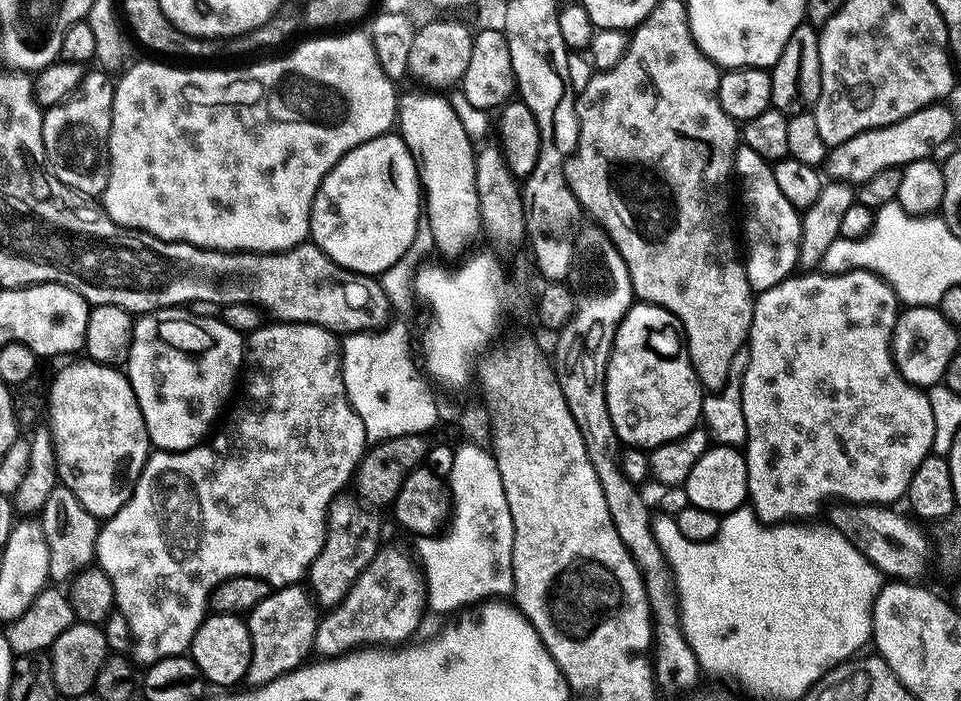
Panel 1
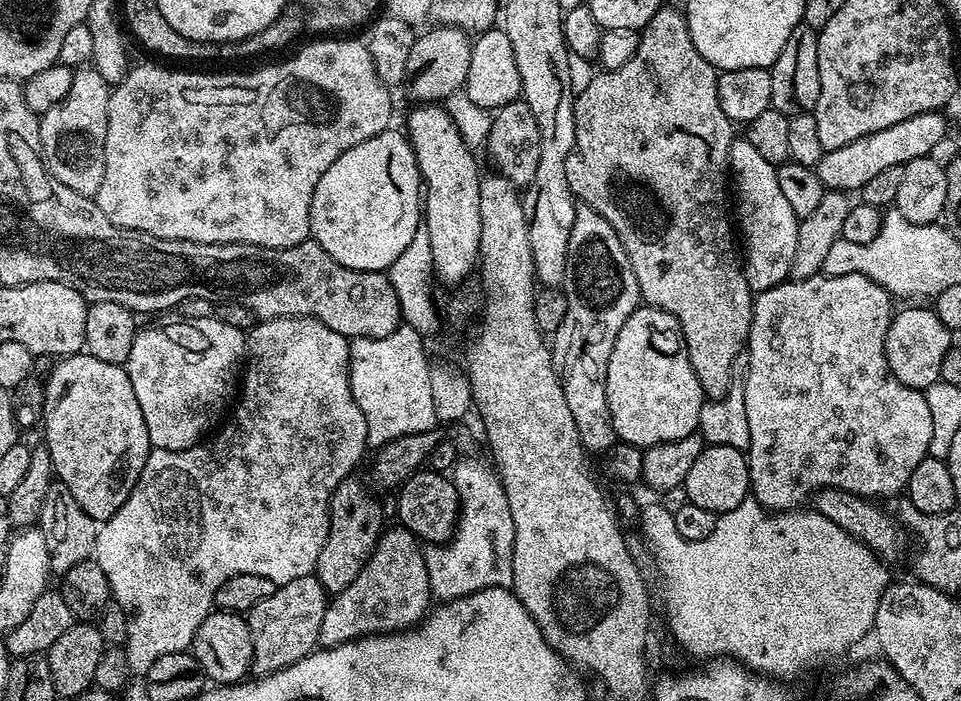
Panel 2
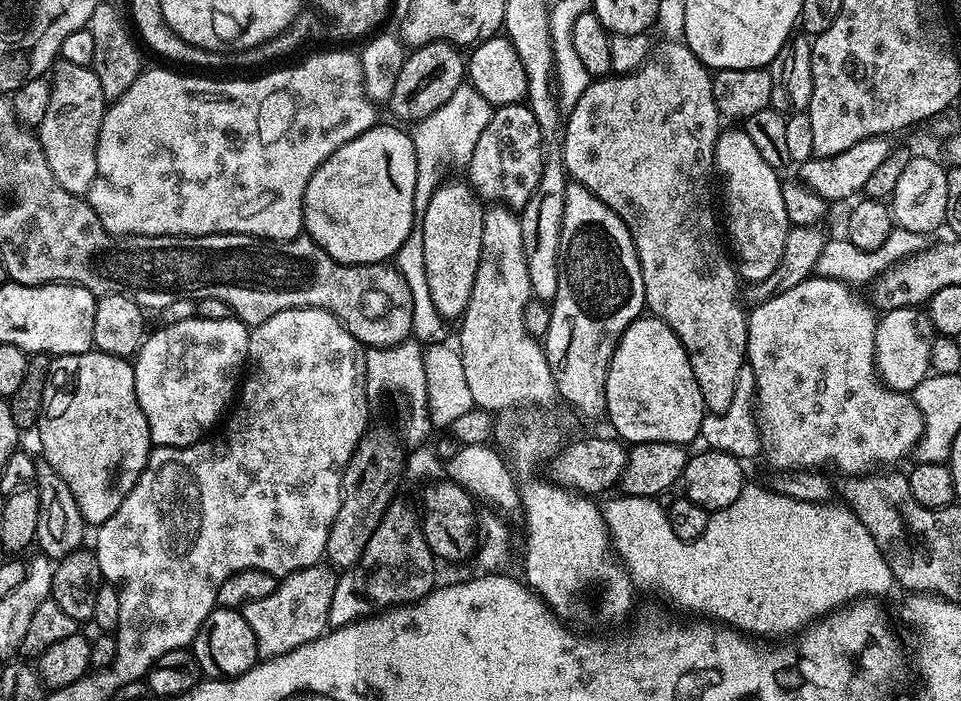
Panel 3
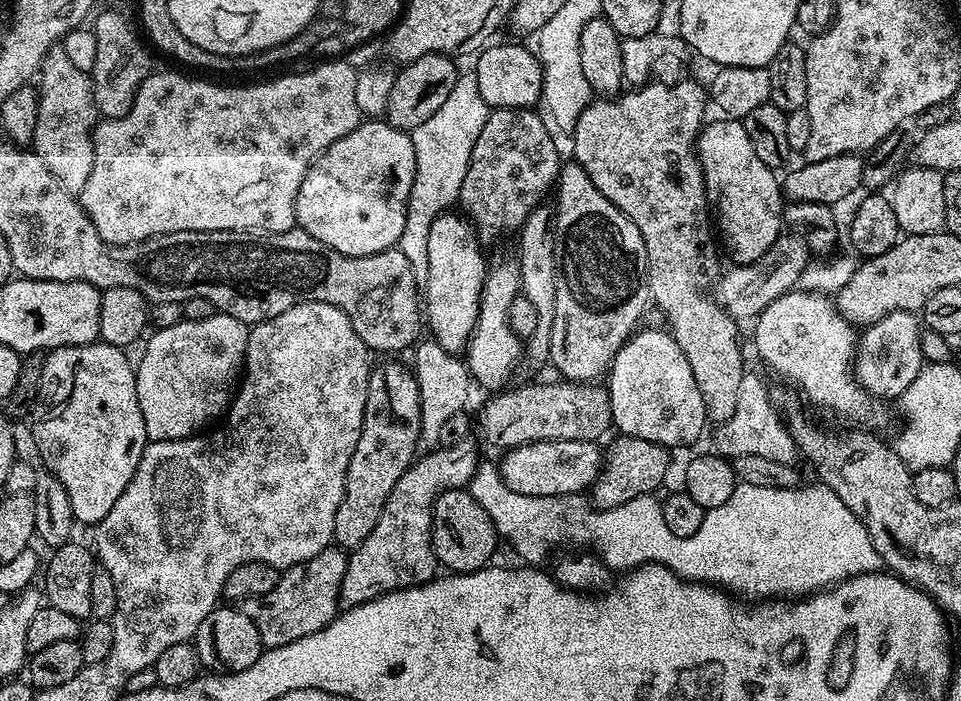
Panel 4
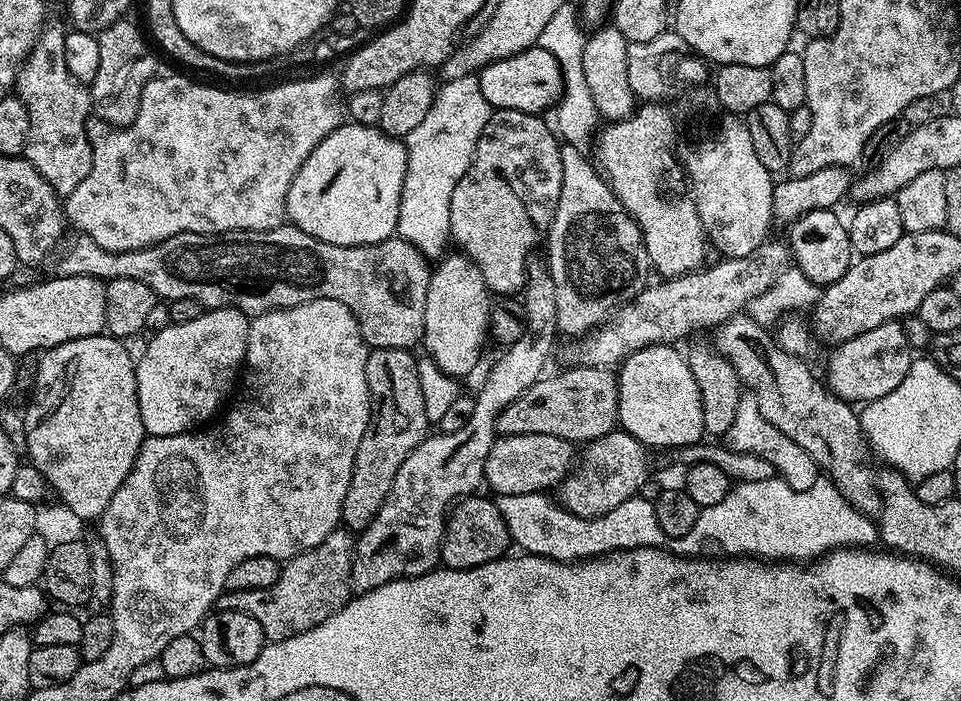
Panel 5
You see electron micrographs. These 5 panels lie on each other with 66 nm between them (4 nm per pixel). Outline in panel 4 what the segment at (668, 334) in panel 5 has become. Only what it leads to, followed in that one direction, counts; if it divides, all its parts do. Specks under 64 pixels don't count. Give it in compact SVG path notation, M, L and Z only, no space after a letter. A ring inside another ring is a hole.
M782 234L774 242L774 246L770 246L770 250L766 250L766 254L762 254L762 258L758 258L755 264L738 264L729 267L729 272L727 269L721 275L714 288L716 301L724 306L732 315L733 320L755 321L761 310L770 306L770 302L774 302L774 298L793 291L798 283L799 275L802 274L802 270L806 270L809 263L808 247L801 242L799 236Z

